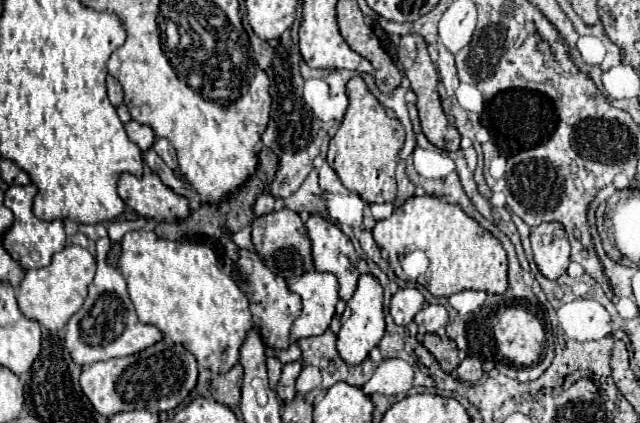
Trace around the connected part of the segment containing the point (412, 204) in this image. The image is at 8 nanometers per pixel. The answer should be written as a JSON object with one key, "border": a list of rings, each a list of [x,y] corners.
{"border":[[[436,195],[410,197],[402,207],[394,209],[388,219],[378,221],[372,233],[376,243],[388,253],[390,267],[398,277],[400,255],[422,249],[430,259],[430,267],[424,275],[426,289],[436,297],[450,297],[466,289],[482,289],[486,293],[504,293],[508,289],[508,261],[502,243],[466,215],[460,205],[444,203]]]}

